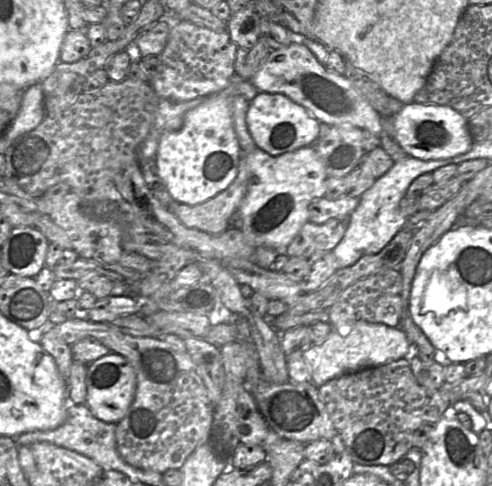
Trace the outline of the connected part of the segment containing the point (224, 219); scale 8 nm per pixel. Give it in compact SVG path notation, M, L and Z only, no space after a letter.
M242 154L236 177L223 191L196 205L172 202L167 208L186 227L209 234L220 234L228 228L228 219L232 213L239 209L247 183L247 164Z

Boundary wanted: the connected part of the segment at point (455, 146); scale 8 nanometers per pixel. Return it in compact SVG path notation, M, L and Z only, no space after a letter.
M411 102L392 117L398 144L409 157L428 161L452 158L468 152L474 143L468 120L451 107Z

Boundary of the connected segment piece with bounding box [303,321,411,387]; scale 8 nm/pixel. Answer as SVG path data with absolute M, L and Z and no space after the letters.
M359 321L345 336L332 330L322 344L312 345L303 352L303 358L313 383L320 387L334 378L405 358L410 347L411 343L400 326L392 328L380 323Z

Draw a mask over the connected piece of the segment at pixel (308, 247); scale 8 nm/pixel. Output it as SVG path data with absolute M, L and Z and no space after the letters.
M330 219L324 224L315 224L308 220L286 246L286 255L308 259L317 251L332 251L342 240L346 228L338 219Z

